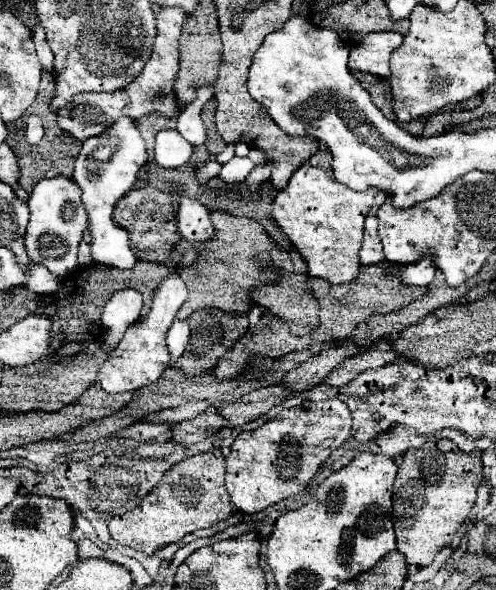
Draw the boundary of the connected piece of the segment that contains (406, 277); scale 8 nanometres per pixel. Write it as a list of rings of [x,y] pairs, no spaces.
[[[421,257],[415,263],[409,263],[401,271],[401,281],[407,285],[429,285],[433,281],[437,267],[431,257]]]

